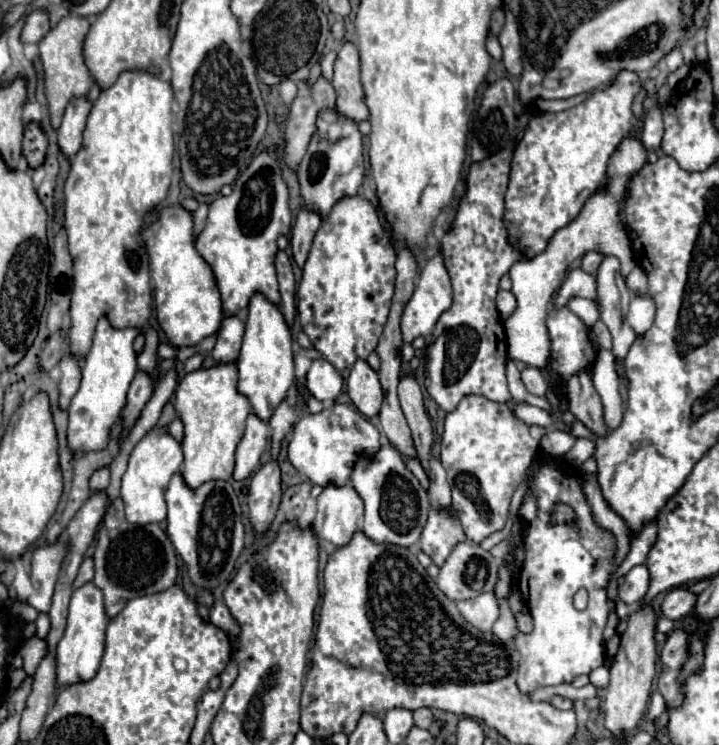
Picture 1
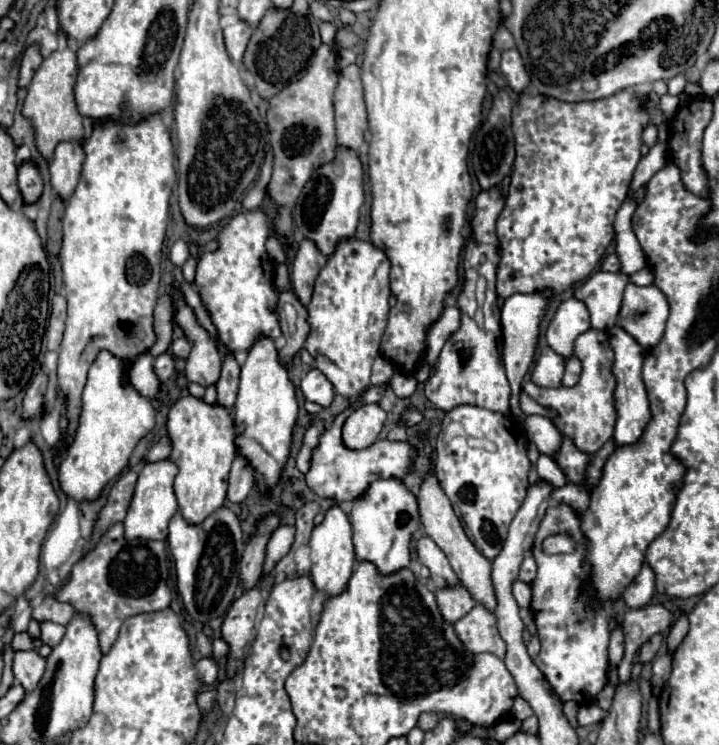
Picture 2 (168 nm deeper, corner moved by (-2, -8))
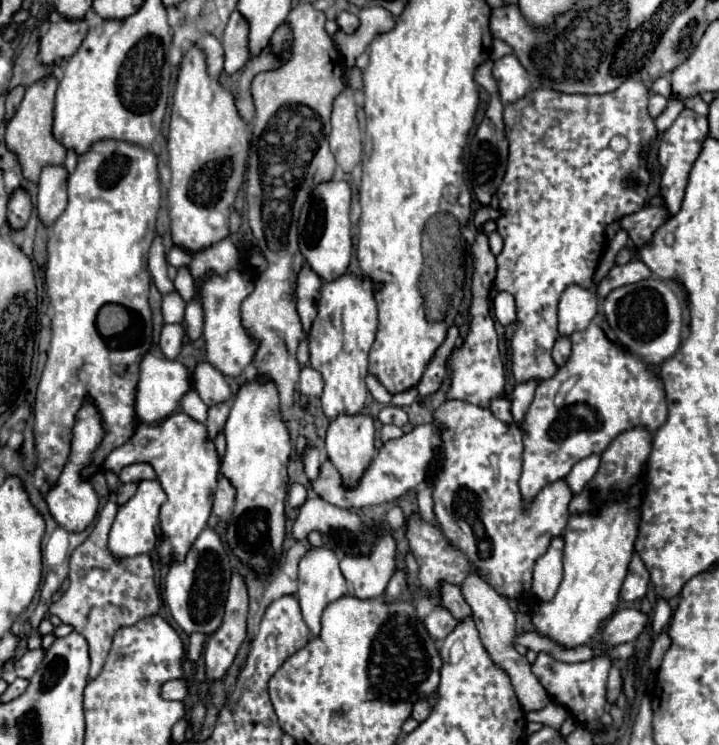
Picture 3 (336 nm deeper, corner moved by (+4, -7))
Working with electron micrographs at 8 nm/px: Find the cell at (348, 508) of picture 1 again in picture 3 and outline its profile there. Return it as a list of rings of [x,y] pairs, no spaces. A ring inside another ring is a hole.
[[[321,547],[321,549],[311,549],[299,563],[299,591],[297,591],[297,599],[299,599],[299,607],[301,607],[301,613],[303,613],[303,619],[311,631],[313,637],[319,635],[321,631],[321,613],[323,609],[345,597],[349,593],[349,585],[339,569],[339,559],[335,555],[333,549],[329,547]]]

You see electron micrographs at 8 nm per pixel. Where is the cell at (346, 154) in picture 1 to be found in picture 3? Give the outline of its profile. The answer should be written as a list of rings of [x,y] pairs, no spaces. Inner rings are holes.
[[[345,181],[321,183],[305,203],[299,219],[299,247],[307,265],[323,279],[335,281],[349,269],[353,243],[351,243],[351,221],[349,221],[351,189]]]

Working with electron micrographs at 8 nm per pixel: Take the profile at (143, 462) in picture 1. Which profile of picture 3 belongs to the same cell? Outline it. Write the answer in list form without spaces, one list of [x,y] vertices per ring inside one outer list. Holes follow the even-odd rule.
[[[141,481],[137,493],[119,507],[115,523],[109,533],[109,551],[113,553],[115,559],[121,557],[135,557],[141,553],[151,553],[157,545],[157,535],[155,535],[155,525],[159,523],[159,509],[165,501],[165,493],[159,485],[159,481]]]

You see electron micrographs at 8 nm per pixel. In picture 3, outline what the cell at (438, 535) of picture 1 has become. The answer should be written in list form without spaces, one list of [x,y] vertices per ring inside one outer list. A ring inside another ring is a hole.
[[[451,583],[441,585],[441,605],[453,613],[457,623],[461,623],[465,617],[471,617],[471,609],[463,599],[461,589]]]

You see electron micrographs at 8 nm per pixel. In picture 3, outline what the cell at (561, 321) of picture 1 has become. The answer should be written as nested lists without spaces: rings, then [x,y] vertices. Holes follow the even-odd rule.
[[[571,285],[565,289],[559,301],[559,333],[571,335],[575,331],[587,329],[589,321],[597,315],[599,297],[591,289]]]

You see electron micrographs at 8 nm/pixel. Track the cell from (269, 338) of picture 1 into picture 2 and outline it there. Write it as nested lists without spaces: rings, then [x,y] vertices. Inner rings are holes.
[[[263,338],[263,342],[255,342],[247,352],[247,360],[241,368],[241,382],[237,402],[233,406],[235,424],[243,426],[243,434],[237,438],[239,454],[243,454],[249,464],[259,474],[261,488],[273,488],[279,480],[281,468],[289,456],[291,432],[297,420],[297,398],[295,386],[289,378],[285,364],[279,360],[279,352],[271,338]]]

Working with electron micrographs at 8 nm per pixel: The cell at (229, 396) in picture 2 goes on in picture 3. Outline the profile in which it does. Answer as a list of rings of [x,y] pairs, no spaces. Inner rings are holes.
[[[231,401],[221,403],[221,405],[215,405],[215,407],[209,409],[209,417],[205,421],[205,427],[207,427],[207,433],[209,433],[209,439],[211,441],[217,437],[217,433],[223,431],[225,421],[229,417],[229,409],[231,409]]]

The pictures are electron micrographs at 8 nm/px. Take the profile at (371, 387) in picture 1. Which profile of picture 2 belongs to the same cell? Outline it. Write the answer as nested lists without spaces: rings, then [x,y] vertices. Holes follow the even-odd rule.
[[[365,404],[357,408],[343,426],[343,442],[347,448],[361,450],[371,446],[385,424],[385,412],[379,404]]]

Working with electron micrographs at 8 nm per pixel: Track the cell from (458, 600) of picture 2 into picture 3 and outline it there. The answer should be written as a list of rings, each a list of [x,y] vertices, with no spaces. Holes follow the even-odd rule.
[[[435,607],[433,613],[423,621],[429,637],[433,637],[433,641],[443,641],[457,625],[457,621],[453,619],[453,615],[445,609],[445,607]]]

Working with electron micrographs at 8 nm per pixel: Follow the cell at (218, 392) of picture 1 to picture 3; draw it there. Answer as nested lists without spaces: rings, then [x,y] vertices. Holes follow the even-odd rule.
[[[173,413],[157,425],[141,423],[125,445],[111,451],[111,455],[105,459],[103,469],[119,473],[123,467],[133,463],[149,463],[155,469],[159,483],[167,495],[159,513],[159,525],[163,533],[157,547],[159,561],[165,565],[183,561],[193,541],[207,527],[219,475],[219,457],[213,441],[207,439],[205,425],[193,421],[185,413]]]

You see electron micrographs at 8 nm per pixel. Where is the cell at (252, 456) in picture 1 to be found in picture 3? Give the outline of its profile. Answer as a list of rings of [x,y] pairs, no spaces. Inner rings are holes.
[[[223,477],[217,485],[217,491],[215,491],[215,499],[213,499],[213,513],[219,517],[219,519],[227,519],[233,511],[233,505],[235,505],[235,489],[233,485]]]

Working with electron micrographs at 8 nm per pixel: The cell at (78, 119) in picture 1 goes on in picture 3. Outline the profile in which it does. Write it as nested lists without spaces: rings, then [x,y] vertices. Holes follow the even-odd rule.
[[[45,167],[39,179],[37,213],[45,227],[51,227],[67,205],[67,171],[65,167]]]

